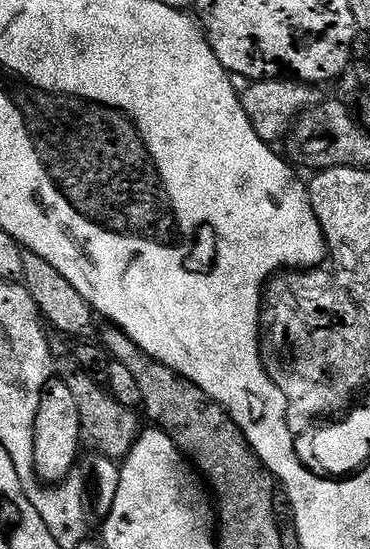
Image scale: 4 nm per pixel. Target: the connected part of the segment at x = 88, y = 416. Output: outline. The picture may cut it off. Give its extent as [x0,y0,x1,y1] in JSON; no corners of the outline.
[47,338,139,462]

